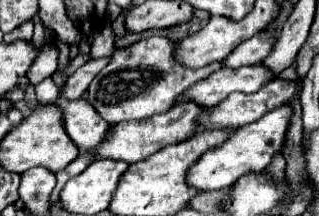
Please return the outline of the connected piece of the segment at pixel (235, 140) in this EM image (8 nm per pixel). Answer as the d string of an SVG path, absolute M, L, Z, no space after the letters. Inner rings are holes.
M283 104L283 108L275 108L275 112L267 112L267 116L259 118L255 124L247 124L241 130L237 130L221 148L205 152L199 162L187 172L187 180L193 188L199 188L203 192L207 190L219 190L229 188L235 184L237 178L249 174L249 172L263 172L271 160L283 152L285 136L291 124L293 108L291 104Z

